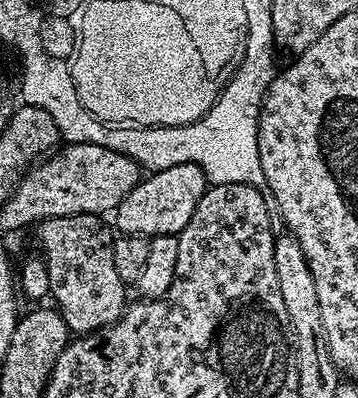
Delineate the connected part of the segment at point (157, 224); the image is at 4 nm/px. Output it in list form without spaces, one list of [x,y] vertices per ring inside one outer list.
[[[196,163],[173,165],[169,169],[148,174],[136,186],[125,201],[113,212],[113,227],[116,232],[128,235],[154,237],[156,235],[178,235],[189,225],[201,197],[207,191],[209,178]]]

